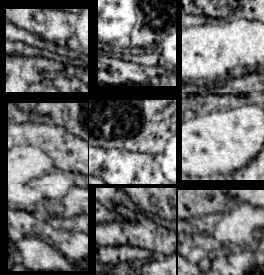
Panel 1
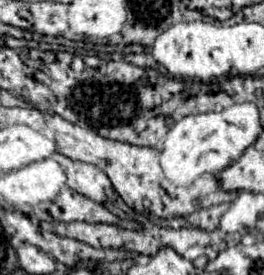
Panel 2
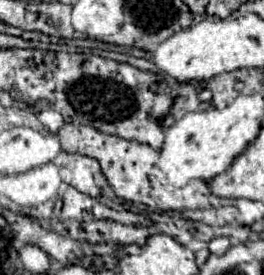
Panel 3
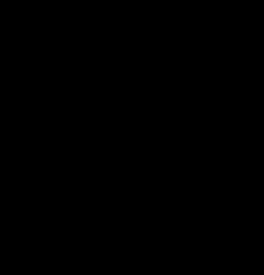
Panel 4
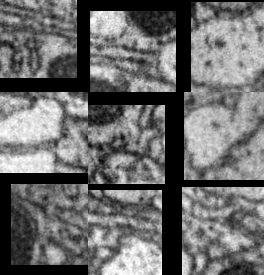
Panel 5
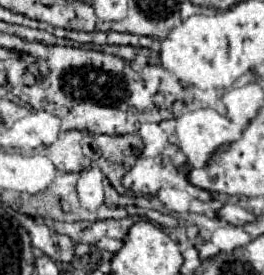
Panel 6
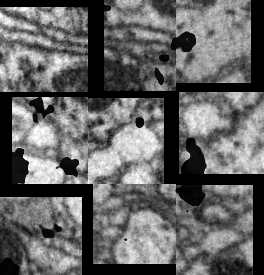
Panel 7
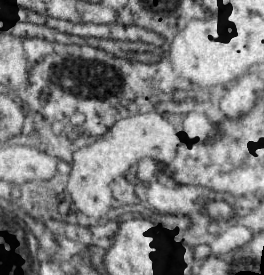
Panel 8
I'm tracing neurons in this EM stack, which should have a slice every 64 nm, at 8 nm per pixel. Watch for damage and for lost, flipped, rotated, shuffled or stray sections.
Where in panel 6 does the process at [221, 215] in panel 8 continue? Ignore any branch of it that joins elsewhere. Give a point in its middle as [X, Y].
[231, 213]

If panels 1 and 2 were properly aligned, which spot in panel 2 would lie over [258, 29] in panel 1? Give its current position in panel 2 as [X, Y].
[255, 38]

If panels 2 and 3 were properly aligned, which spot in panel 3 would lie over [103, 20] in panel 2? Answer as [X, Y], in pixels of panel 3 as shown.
[99, 22]

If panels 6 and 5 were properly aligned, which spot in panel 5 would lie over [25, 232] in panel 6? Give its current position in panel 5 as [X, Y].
[35, 222]

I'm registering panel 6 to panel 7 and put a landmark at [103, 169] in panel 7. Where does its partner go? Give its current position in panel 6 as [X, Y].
[115, 163]

